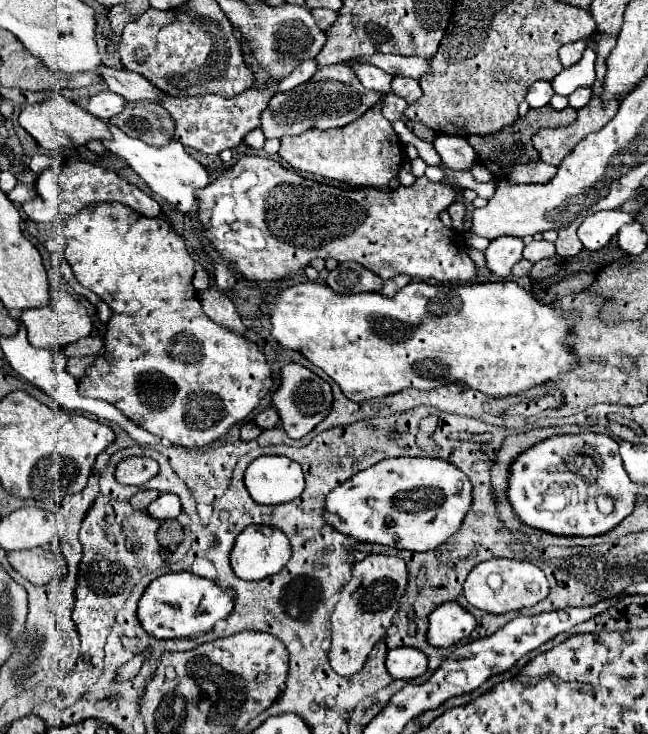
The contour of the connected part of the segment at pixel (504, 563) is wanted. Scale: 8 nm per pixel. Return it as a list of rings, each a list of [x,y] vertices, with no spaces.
[[[490,559],[478,563],[470,575],[464,581],[464,597],[470,605],[486,611],[486,613],[508,613],[522,607],[534,607],[548,595],[548,579],[530,561],[518,561],[518,559]]]

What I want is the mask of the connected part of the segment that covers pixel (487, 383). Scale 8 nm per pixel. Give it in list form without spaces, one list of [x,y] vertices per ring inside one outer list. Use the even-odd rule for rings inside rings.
[[[414,281],[410,285],[406,285],[404,289],[400,289],[396,293],[396,297],[384,297],[380,293],[356,293],[356,295],[338,295],[334,293],[328,285],[320,285],[320,283],[300,283],[294,287],[284,289],[282,293],[278,293],[276,297],[266,297],[268,303],[272,303],[270,309],[270,319],[272,319],[272,337],[286,349],[294,349],[300,351],[312,365],[320,367],[322,371],[326,371],[342,389],[342,393],[350,399],[350,401],[368,401],[368,399],[380,399],[384,395],[392,395],[392,393],[400,393],[404,389],[436,389],[448,383],[464,383],[470,389],[476,389],[488,397],[494,399],[502,399],[514,393],[522,393],[528,391],[532,387],[538,387],[542,383],[554,381],[560,377],[560,373],[568,373],[574,371],[578,367],[578,359],[576,353],[570,349],[568,345],[568,337],[572,333],[572,325],[580,319],[580,311],[568,311],[566,315],[556,313],[554,305],[544,303],[540,299],[534,297],[534,293],[530,293],[524,287],[518,287],[514,281],[496,281],[496,283],[484,283],[484,285],[428,285],[422,281]]]

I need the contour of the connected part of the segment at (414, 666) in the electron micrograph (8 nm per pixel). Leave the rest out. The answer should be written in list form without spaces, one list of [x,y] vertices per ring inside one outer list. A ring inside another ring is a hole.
[[[396,647],[388,651],[386,667],[394,679],[412,679],[428,671],[428,657],[414,647]]]

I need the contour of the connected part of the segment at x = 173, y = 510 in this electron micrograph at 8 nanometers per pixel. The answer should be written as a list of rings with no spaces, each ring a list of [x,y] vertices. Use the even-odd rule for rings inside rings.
[[[164,493],[164,495],[158,495],[158,499],[154,499],[148,505],[148,513],[160,521],[162,519],[176,519],[182,513],[182,503],[180,503],[178,495]]]

